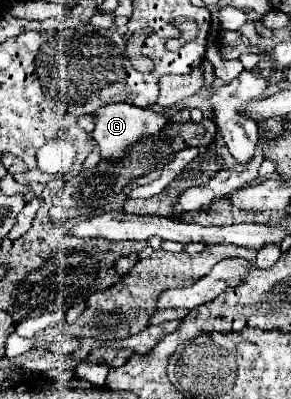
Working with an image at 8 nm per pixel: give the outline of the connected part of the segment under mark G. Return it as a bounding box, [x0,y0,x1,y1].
[93,103,177,159]

